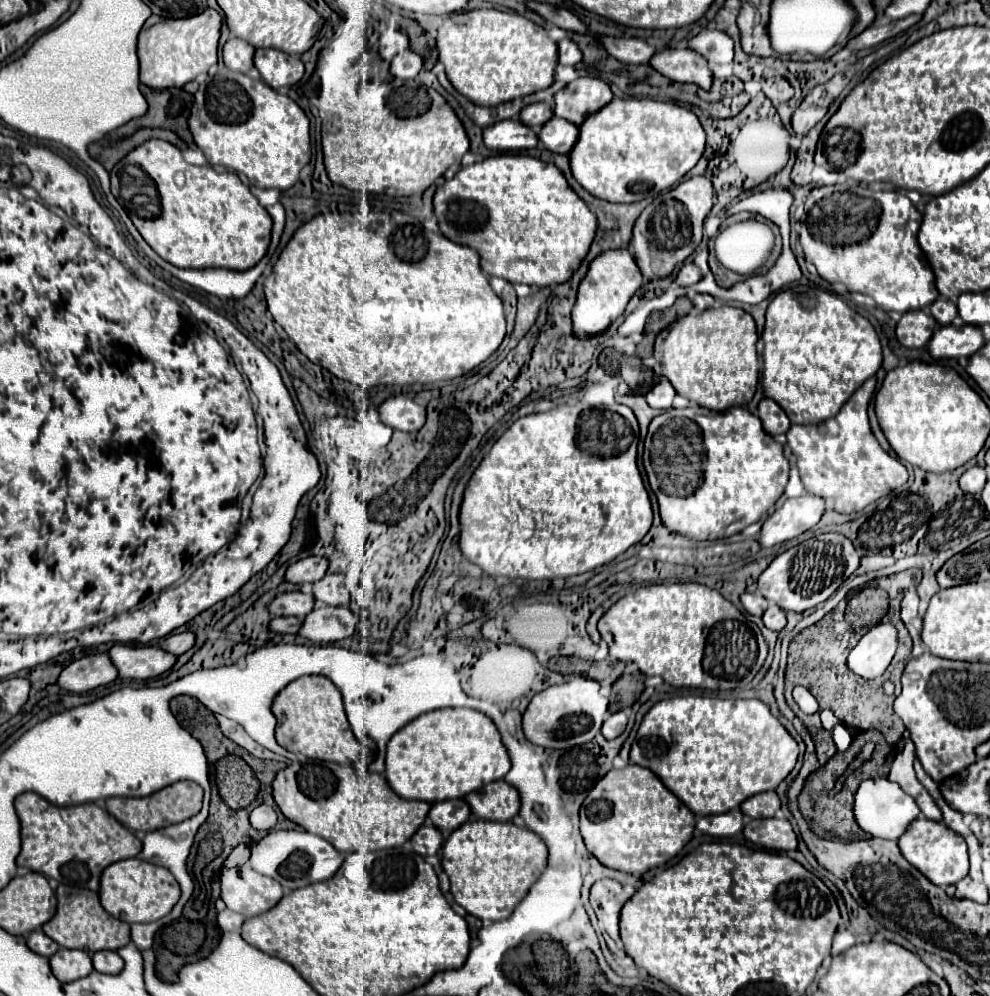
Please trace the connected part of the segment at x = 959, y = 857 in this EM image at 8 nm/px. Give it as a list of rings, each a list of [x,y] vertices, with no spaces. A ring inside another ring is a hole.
[[[919,817],[919,821],[913,821],[911,829],[907,829],[903,837],[899,837],[899,847],[901,853],[907,857],[907,861],[911,861],[911,865],[921,869],[921,873],[927,875],[939,887],[959,883],[969,871],[967,843],[963,841],[963,837],[959,837],[959,833],[947,829],[943,823]]]

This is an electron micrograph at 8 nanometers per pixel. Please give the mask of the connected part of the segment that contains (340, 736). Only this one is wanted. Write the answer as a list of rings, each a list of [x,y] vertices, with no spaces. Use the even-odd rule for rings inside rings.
[[[307,675],[295,679],[275,701],[277,723],[277,743],[293,753],[303,753],[309,759],[333,761],[341,765],[353,765],[363,759],[363,747],[359,745],[351,723],[345,713],[343,697],[331,679],[323,675]]]

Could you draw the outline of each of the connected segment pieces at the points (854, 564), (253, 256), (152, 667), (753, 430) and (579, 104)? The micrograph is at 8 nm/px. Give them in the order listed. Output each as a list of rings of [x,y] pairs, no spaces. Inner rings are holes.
[[[823,533],[817,537],[805,539],[771,561],[771,565],[761,573],[757,581],[759,593],[767,601],[777,603],[785,611],[801,613],[805,609],[811,609],[827,601],[837,591],[837,587],[849,575],[853,575],[853,571],[859,567],[859,559],[861,557],[857,549],[845,535]]]
[[[149,139],[149,141],[145,141],[143,145],[139,145],[137,149],[133,149],[127,157],[123,157],[123,159],[121,159],[121,161],[113,167],[113,171],[111,171],[111,193],[113,193],[113,195],[117,195],[119,203],[123,205],[123,209],[127,211],[127,215],[131,217],[133,225],[135,225],[135,227],[137,227],[137,231],[143,235],[143,239],[145,239],[145,241],[147,241],[147,243],[149,243],[149,245],[157,251],[157,255],[159,255],[161,259],[169,261],[169,263],[171,263],[171,265],[175,265],[175,267],[193,267],[193,269],[205,269],[205,267],[225,267],[225,269],[245,271],[245,269],[255,267],[255,265],[263,259],[263,255],[267,253],[267,249],[269,249],[273,219],[271,219],[271,215],[267,213],[267,209],[259,205],[257,197],[255,197],[255,195],[249,191],[249,187],[247,187],[247,185],[239,179],[239,175],[229,173],[229,171],[225,171],[225,173],[217,173],[211,165],[203,165],[203,167],[189,165],[189,163],[183,159],[181,151],[179,151],[175,145],[167,143],[167,141],[161,141],[161,139]]]
[[[115,645],[109,657],[123,679],[151,679],[177,663],[177,655],[165,653],[159,645]]]
[[[699,405],[687,409],[667,409],[657,415],[645,437],[643,465],[649,485],[659,501],[663,523],[673,531],[691,539],[725,539],[741,533],[765,513],[783,495],[789,481],[789,461],[783,455],[783,445],[777,443],[761,425],[761,419],[743,407],[727,411],[709,411]]]
[[[579,77],[557,91],[553,113],[575,125],[581,125],[589,115],[603,109],[611,99],[613,93],[605,81],[595,77]]]

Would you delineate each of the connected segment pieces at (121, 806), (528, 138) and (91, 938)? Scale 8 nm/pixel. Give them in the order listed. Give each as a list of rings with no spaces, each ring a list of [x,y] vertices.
[[[179,781],[149,797],[107,799],[107,811],[133,831],[157,831],[157,829],[181,823],[181,821],[197,815],[201,811],[201,803],[203,803],[203,789],[193,781]]]
[[[505,119],[483,129],[483,141],[489,149],[519,151],[519,149],[535,149],[539,137],[527,125],[513,119]]]
[[[59,885],[57,887],[57,913],[47,925],[43,925],[43,931],[57,941],[61,947],[71,947],[71,949],[83,949],[89,953],[109,949],[117,951],[119,947],[127,945],[131,941],[131,929],[125,921],[115,919],[109,915],[99,901],[99,895],[89,891],[89,889],[75,889],[71,885]]]

